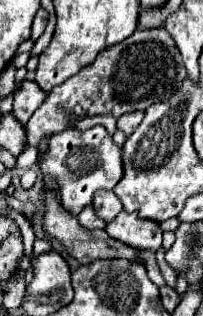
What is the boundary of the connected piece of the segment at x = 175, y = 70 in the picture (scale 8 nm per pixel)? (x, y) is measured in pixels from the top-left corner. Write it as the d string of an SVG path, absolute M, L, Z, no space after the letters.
M163 27L137 29L119 45L107 47L93 65L81 69L77 75L69 77L47 95L45 103L33 113L25 127L27 149L17 157L17 167L31 167L35 163L37 145L43 135L53 135L75 127L77 121L89 115L121 117L123 113L131 113L137 109L145 111L155 101L171 97L183 83L183 77L187 77L187 71L171 35Z

